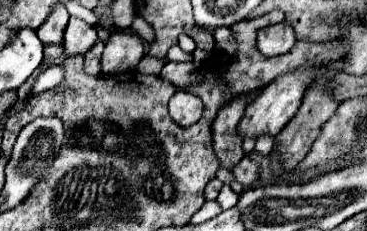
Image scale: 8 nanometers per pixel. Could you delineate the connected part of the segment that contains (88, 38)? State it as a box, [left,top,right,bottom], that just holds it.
[64,16,98,55]

